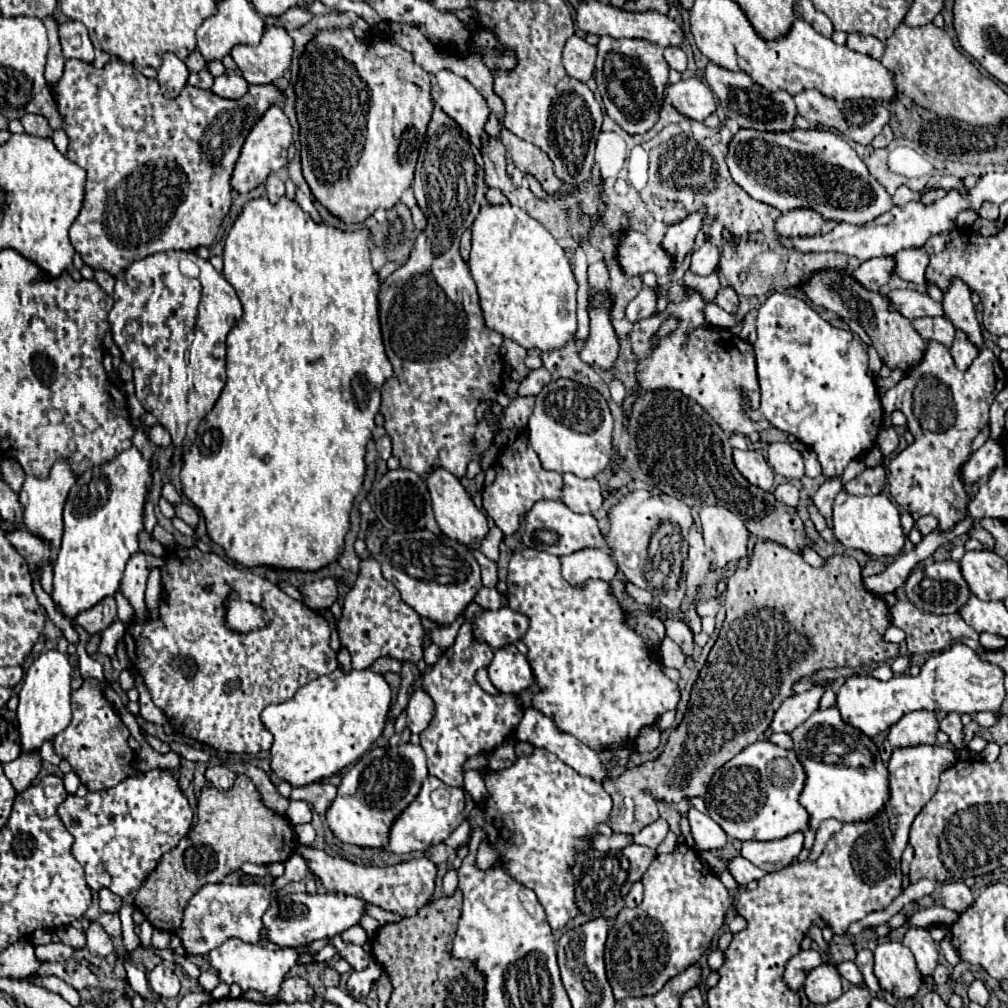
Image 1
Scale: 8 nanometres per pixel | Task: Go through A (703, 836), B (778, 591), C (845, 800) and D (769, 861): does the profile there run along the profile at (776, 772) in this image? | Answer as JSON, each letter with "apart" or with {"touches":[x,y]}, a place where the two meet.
{"A":{"touches":[718,824]},"B":{"touches":[726,763]},"C":{"touches":[801,788]},"D":{"touches":[773,839]}}

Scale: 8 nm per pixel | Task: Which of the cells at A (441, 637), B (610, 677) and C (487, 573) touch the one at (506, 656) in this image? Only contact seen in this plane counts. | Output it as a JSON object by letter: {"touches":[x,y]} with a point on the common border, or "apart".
{"A":"apart","B":{"touches":[530,668]},"C":"apart"}

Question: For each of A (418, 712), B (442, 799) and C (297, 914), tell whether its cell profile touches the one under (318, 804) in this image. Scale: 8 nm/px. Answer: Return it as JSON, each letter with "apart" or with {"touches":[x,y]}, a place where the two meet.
{"A":"apart","B":"apart","C":"apart"}

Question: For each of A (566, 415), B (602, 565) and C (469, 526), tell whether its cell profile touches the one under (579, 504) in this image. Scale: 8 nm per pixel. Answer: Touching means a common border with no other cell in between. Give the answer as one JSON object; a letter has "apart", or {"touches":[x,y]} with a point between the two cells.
{"A":{"touches":[578,475]},"B":"apart","C":"apart"}

